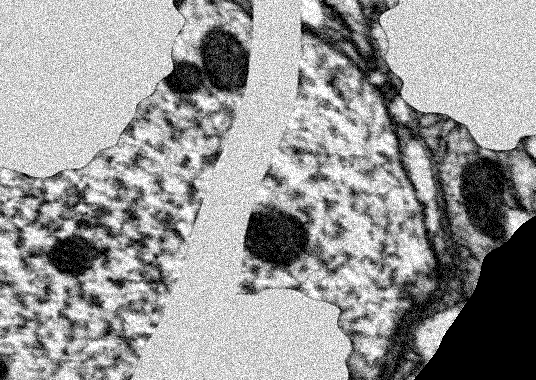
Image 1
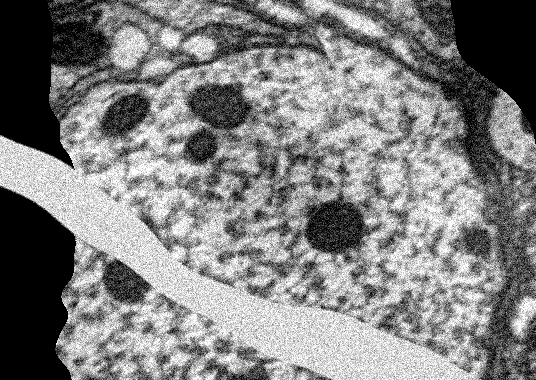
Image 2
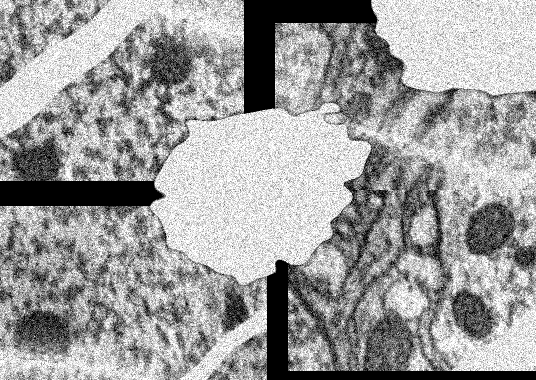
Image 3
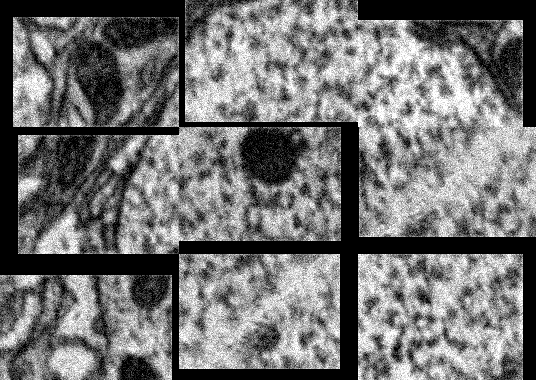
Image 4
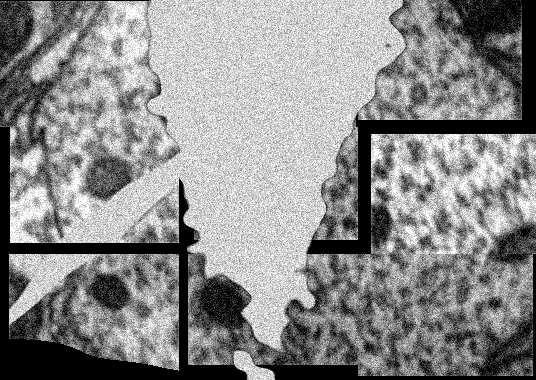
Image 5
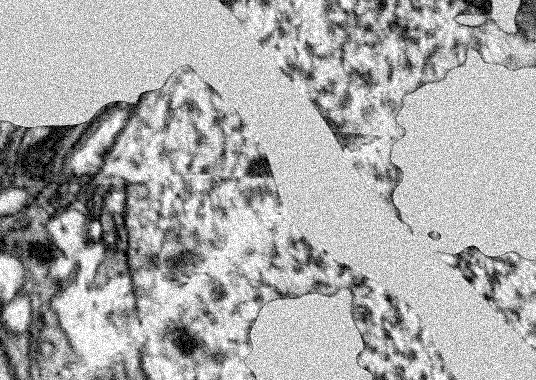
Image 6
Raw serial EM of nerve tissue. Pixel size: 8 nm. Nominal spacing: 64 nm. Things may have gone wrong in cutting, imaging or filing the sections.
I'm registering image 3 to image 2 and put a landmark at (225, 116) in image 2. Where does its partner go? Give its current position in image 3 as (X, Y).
(501, 228)

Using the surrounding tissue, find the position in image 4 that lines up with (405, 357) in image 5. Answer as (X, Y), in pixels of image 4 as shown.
(460, 379)

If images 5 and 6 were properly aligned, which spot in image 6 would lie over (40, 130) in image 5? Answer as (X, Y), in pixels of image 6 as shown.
(121, 223)

